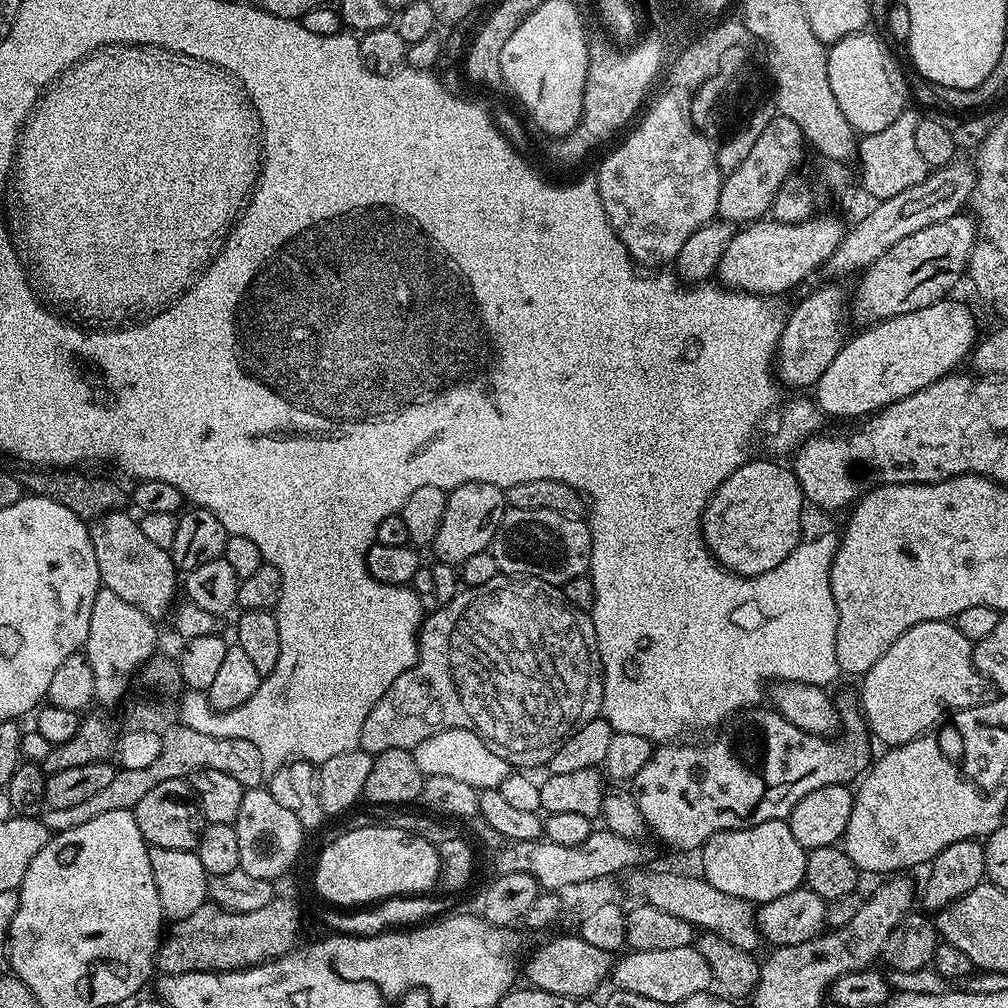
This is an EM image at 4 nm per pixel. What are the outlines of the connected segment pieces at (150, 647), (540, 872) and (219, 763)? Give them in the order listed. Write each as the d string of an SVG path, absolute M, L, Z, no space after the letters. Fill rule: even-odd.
M101 587L100 593L94 598L94 610L90 610L90 630L88 631L88 640L84 644L82 649L84 656L87 657L90 662L90 674L94 674L94 700L98 705L100 704L116 704L124 695L128 692L128 687L134 684L134 677L143 668L144 663L153 656L157 651L156 648L156 628L157 625L146 614L142 614L142 610L138 610L138 606L132 606L130 602L126 602L125 599L120 598L118 594L114 594L114 590Z
M593 830L590 838L578 846L558 846L543 838L530 842L509 843L497 858L496 864L503 874L530 874L544 890L565 890L575 884L588 884L591 880L600 880L603 876L612 876L637 867L640 860L641 845L634 840L609 832Z
M183 726L173 727L163 737L160 753L150 766L142 766L142 770L124 768L117 771L114 782L106 786L99 794L94 794L90 802L82 802L79 806L70 806L70 810L58 810L48 808L43 813L42 819L49 833L65 832L74 826L82 826L82 822L90 822L98 814L106 814L110 810L136 809L138 801L141 800L158 782L167 780L183 780L191 777L193 772L199 768L210 770L222 770L222 774L230 774L230 778L238 778L244 789L259 788L265 783L264 775L266 769L258 750L250 742L242 738L214 738L210 734L198 734L198 730ZM173 731L173 732L172 732ZM172 732L172 733L171 733Z

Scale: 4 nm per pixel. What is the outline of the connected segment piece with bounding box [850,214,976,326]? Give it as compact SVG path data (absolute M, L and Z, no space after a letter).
M957 214L942 222L934 222L934 226L926 226L902 238L902 242L890 246L882 258L859 273L856 293L850 296L851 319L853 316L860 326L871 326L945 299L960 276L962 280L965 275L974 245L976 222L968 214Z

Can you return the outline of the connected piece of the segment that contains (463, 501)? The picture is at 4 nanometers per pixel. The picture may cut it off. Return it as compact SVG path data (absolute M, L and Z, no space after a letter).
M466 482L448 492L446 514L442 514L442 526L430 546L436 551L435 559L445 564L459 566L466 558L482 554L492 547L492 539L506 511L504 489L490 482Z

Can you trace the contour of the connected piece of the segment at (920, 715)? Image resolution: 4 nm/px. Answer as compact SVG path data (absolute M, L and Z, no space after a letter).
M927 620L926 622L918 622L914 626L910 626L910 630L906 630L898 636L896 641L888 646L886 654L882 654L882 658L878 658L878 662L874 662L874 666L870 666L870 670L865 672L862 679L859 681L859 684L861 683L860 708L864 711L865 722L868 723L869 729L867 728L867 731L871 733L873 737L876 735L877 738L884 743L884 746L905 744L914 738L923 736L925 732L937 727L949 714L959 712L961 708L973 708L974 706L985 703L985 701L993 695L994 689L992 685L985 680L984 675L974 666L974 662L972 661L972 646L973 641L962 638L962 634L958 634L955 623L947 620Z

